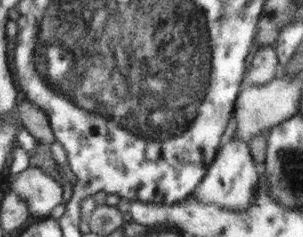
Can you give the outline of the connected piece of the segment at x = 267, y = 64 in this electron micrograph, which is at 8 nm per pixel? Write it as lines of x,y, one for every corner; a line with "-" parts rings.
258,46
249,59
248,72
244,73
246,86
262,86
274,79
279,72
275,48

